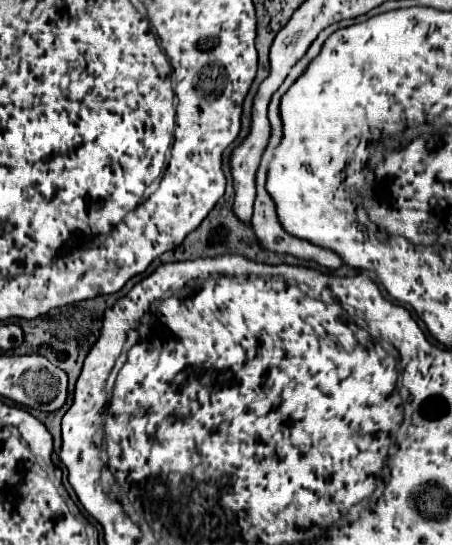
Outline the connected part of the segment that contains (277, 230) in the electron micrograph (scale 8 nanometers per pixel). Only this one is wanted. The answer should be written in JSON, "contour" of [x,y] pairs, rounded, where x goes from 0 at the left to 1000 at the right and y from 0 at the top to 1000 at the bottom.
{"contour":[[[715,57],[701,72],[697,72],[697,79],[684,86],[684,94],[679,94],[679,101],[639,130],[639,138],[635,138],[635,145],[626,149],[626,156],[617,160],[617,167],[600,178],[600,196],[595,196],[595,218],[600,218],[600,262],[591,266],[591,277],[582,281],[582,299],[573,303],[573,314],[569,314],[569,365],[564,365],[564,387],[560,387],[560,402],[555,402],[555,409],[560,409],[560,417],[564,417],[564,431],[569,431],[569,439],[591,453],[591,457],[600,457],[600,461],[613,461],[613,464],[639,464],[639,468],[653,468],[653,472],[662,472],[662,475],[688,475],[688,479],[701,479],[706,486],[715,486],[715,490],[723,490],[723,494],[746,494],[759,479],[754,479],[754,472],[741,464],[741,461],[732,461],[732,457],[719,457],[719,453],[706,453],[706,450],[697,450],[697,446],[688,446],[688,442],[679,442],[679,439],[662,439],[662,435],[653,435],[653,431],[644,431],[644,428],[635,428],[631,420],[626,420],[626,413],[622,413],[622,406],[617,406],[617,398],[613,398],[613,380],[608,380],[608,369],[600,365],[600,358],[591,354],[591,347],[586,347],[586,332],[591,332],[591,310],[595,310],[595,295],[600,295],[600,288],[604,288],[604,281],[608,281],[608,273],[613,273],[613,266],[622,262],[622,255],[626,255],[626,226],[622,226],[622,211],[617,211],[617,189],[622,189],[622,178],[635,171],[635,163],[653,152],[653,145],[662,145],[666,141],[666,134],[679,127],[679,119],[710,97],[710,86],[715,86],[715,79],[723,75],[723,61]]]}

